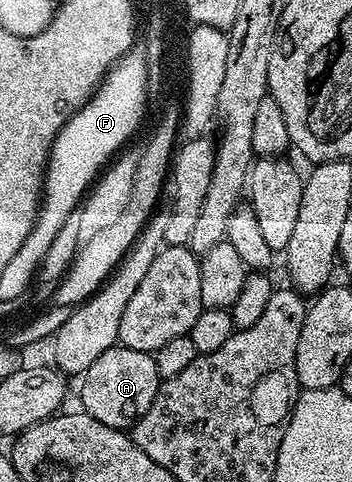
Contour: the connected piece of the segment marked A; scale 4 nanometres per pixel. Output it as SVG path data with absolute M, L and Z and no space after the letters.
M117 344L92 367L88 367L85 373L81 374L82 381L82 405L81 412L88 414L100 423L107 424L110 428L123 431L133 430L135 423L152 407L152 399L156 399L160 378L156 371L153 353L144 351L132 351L132 347L124 347Z

